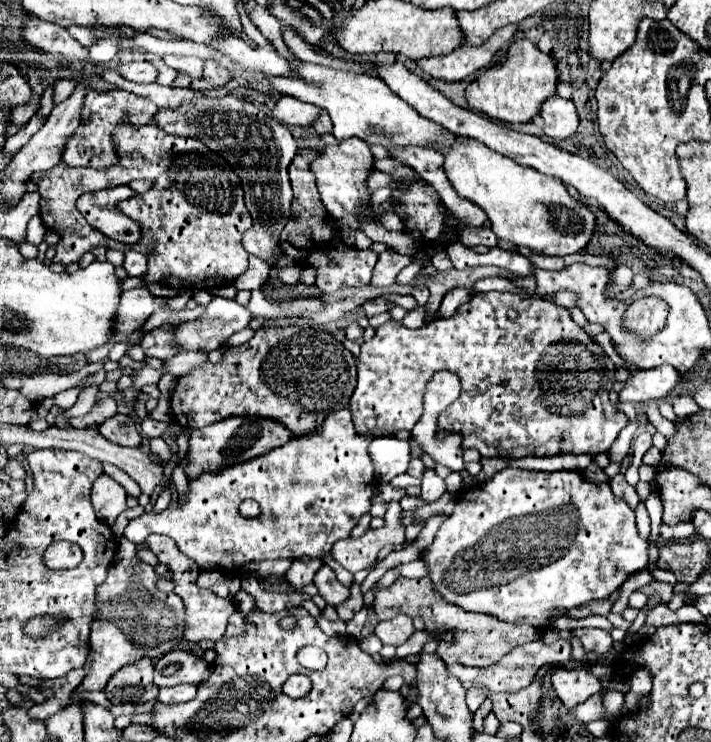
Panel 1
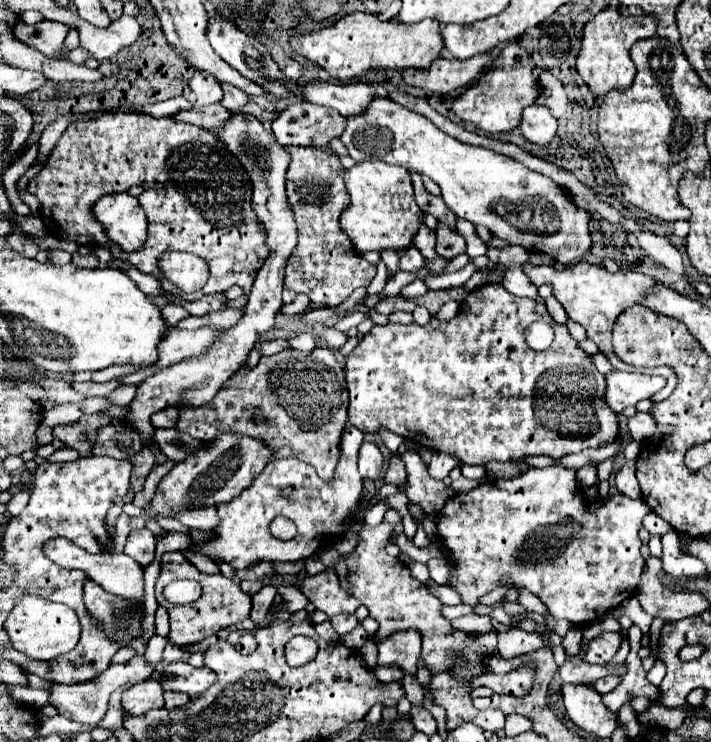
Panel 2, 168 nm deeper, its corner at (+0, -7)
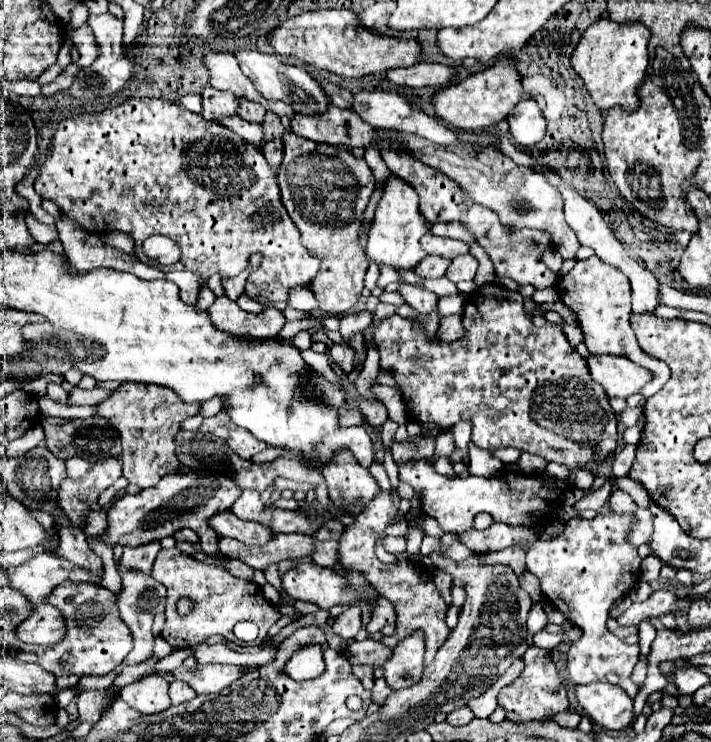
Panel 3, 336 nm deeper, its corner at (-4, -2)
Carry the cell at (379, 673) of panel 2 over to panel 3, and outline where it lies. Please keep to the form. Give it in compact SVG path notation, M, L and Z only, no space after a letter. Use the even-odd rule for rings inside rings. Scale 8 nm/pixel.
M385 678L375 680L375 686L373 686L373 702L385 702L391 692L393 690L389 690L389 684L385 682Z

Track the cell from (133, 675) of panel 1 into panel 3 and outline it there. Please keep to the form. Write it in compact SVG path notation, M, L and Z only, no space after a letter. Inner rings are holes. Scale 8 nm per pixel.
M159 674L143 676L141 680L127 684L119 694L131 708L135 708L141 714L157 714L171 706L167 682Z

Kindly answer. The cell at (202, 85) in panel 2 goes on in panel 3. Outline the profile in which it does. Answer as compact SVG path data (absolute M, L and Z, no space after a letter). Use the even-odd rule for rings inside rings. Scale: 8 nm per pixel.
M207 86L203 90L203 118L205 120L219 120L221 116L231 116L237 112L237 98L223 90L213 90Z

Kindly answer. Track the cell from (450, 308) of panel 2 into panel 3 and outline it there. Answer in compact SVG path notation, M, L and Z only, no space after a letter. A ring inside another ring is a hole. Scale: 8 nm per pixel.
M451 314L451 316L443 316L441 318L441 326L439 326L439 338L443 338L445 342L457 340L463 336L461 332L461 314Z

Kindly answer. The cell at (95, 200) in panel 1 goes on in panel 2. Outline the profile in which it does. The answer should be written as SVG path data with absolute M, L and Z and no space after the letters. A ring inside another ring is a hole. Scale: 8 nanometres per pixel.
M127 193L105 195L95 203L95 215L101 219L111 241L123 247L123 251L141 249L145 243L145 213L135 197Z

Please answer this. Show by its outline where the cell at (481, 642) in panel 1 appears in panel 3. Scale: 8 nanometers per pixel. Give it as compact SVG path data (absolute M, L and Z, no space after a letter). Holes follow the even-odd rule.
M381 492L377 494L377 498L373 498L373 502L369 502L369 506L365 506L365 510L361 510L361 514L357 516L353 526L347 526L341 540L339 540L339 564L343 566L343 570L357 570L359 574L365 576L365 580L387 600L393 602L395 606L395 614L397 614L397 624L395 624L395 634L387 636L381 640L381 644L393 648L399 640L407 638L409 634L413 634L415 630L423 630L425 634L425 666L429 666L437 654L437 650L441 648L441 644L447 640L449 636L449 628L445 624L445 612L447 606L443 602L443 598L439 596L433 580L431 580L431 572L421 570L417 564L399 558L395 564L385 564L377 558L375 554L375 544L379 538L379 534L389 526L389 520L395 518L395 506L393 506L393 496L391 492Z

